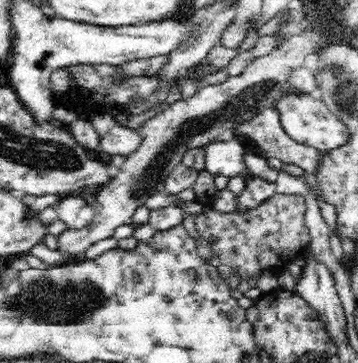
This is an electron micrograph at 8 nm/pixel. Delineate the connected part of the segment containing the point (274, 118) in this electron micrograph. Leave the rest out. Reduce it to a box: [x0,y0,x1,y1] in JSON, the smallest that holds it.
[237,107,326,174]

